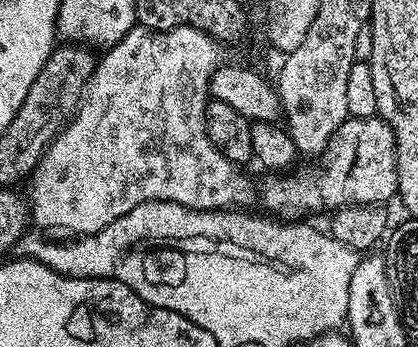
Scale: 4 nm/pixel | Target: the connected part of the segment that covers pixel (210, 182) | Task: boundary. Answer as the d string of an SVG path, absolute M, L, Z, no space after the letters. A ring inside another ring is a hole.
M135 26L131 32L124 34L124 38L120 38L120 42L105 49L95 63L94 77L90 79L90 85L86 88L86 94L82 97L77 112L74 113L70 123L59 132L58 137L46 147L46 153L42 155L40 162L28 177L28 185L30 184L28 212L33 223L35 220L39 224L37 225L39 229L67 228L70 234L90 236L94 232L104 230L104 226L116 222L116 218L124 218L128 210L136 210L136 206L149 200L176 202L180 206L201 212L249 209L251 207L249 204L255 203L256 200L256 184L242 173L245 171L240 170L239 165L233 164L219 148L215 148L214 143L208 138L206 129L206 105L210 96L210 79L220 66L218 48L220 48L219 41L213 40L207 32L201 32L198 28L173 28L167 32L153 32L151 28Z

